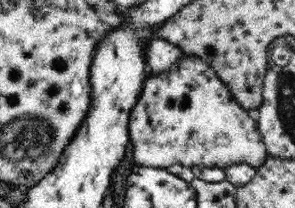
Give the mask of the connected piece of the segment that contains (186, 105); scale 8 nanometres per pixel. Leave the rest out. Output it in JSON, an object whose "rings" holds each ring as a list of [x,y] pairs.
{"rings":[[[187,54],[181,55],[181,61],[175,69],[163,71],[159,75],[149,75],[145,87],[141,90],[141,99],[133,109],[129,121],[129,137],[133,157],[139,166],[168,169],[169,166],[181,164],[185,167],[219,167],[225,170],[233,163],[249,163],[256,169],[265,163],[269,156],[261,130],[257,127],[254,111],[245,111],[229,94],[226,87],[215,75],[214,70],[205,61]]]}

